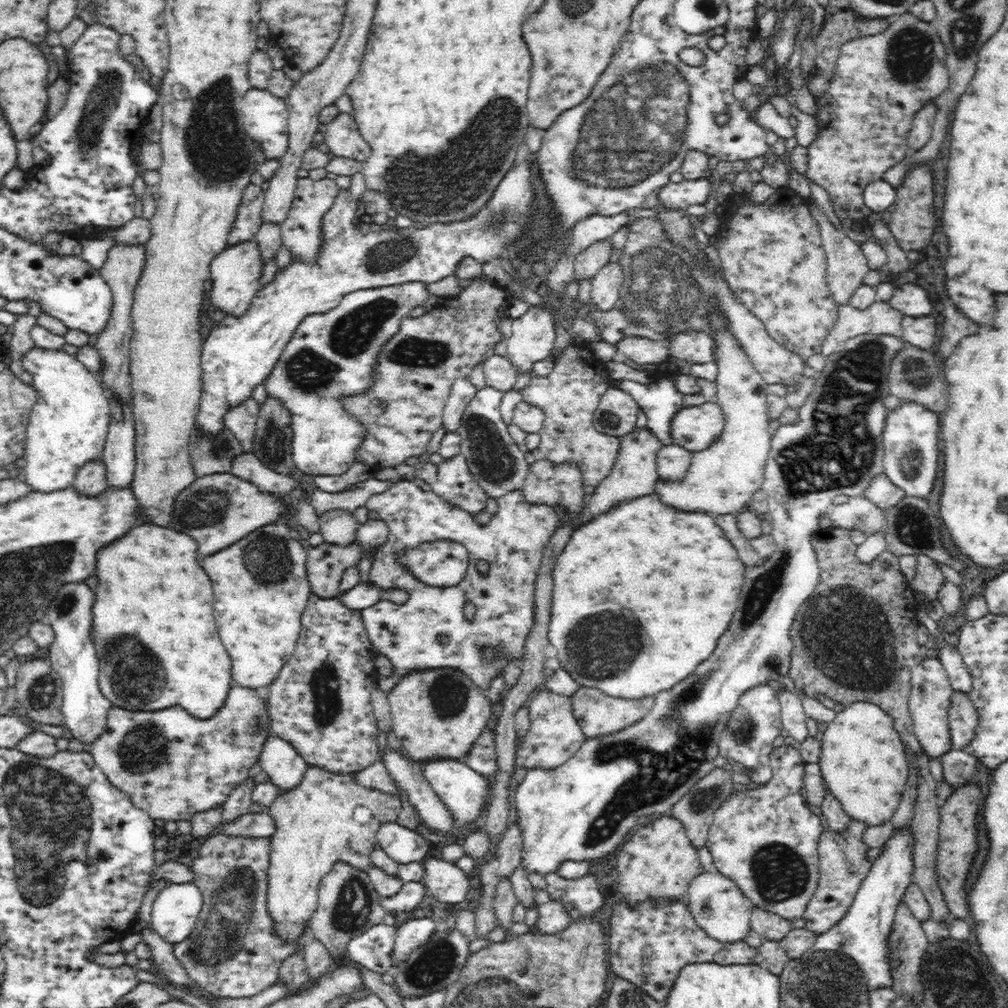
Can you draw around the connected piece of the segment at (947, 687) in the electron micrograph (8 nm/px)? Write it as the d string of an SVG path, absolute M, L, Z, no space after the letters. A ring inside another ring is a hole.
M926 658L911 668L911 688L907 705L913 720L915 735L923 751L930 758L940 758L951 750L948 711L954 692L942 663L938 658Z

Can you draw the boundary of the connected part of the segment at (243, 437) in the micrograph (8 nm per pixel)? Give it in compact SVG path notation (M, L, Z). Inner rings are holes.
M252 396L244 400L240 406L232 406L224 414L225 428L240 441L244 452L252 451L252 440L254 440L256 422L259 414L259 403Z

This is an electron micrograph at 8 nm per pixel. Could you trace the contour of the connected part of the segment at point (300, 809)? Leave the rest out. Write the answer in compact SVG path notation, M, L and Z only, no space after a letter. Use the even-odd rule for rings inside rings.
M310 766L303 774L302 782L290 790L282 790L278 796L269 804L267 812L273 818L274 825L276 825L276 832L270 839L270 852L269 852L269 865L267 870L267 909L268 914L271 916L273 922L273 932L285 940L283 943L296 942L300 938L300 934L304 932L306 924L309 924L310 917L317 908L318 904L318 887L322 878L330 872L330 869L336 864L336 862L347 862L350 866L368 872L373 867L372 861L370 861L370 852L374 850L374 844L377 844L377 833L382 824L394 822L398 818L398 814L402 810L400 799L398 796L389 796L385 792L374 790L373 788L366 788L355 783L355 773L350 772L348 774L338 774L334 772L328 772L323 768L317 766Z

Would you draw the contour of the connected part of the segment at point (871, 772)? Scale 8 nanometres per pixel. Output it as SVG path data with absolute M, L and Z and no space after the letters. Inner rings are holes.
M852 703L844 710L838 709L834 720L827 724L822 736L821 756L817 763L827 790L838 799L846 814L868 827L890 821L901 803L910 768L905 744L894 728L893 718L877 704Z

